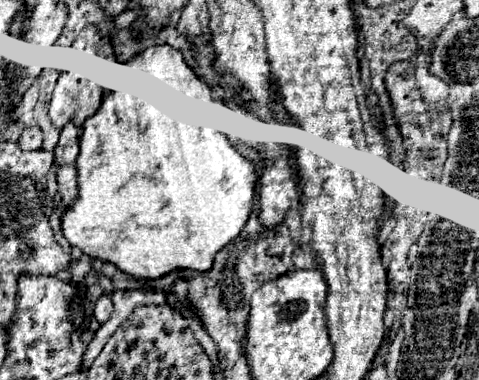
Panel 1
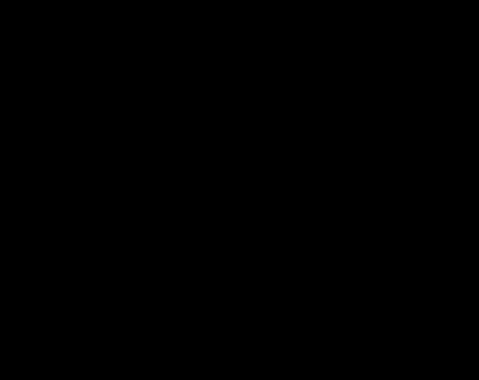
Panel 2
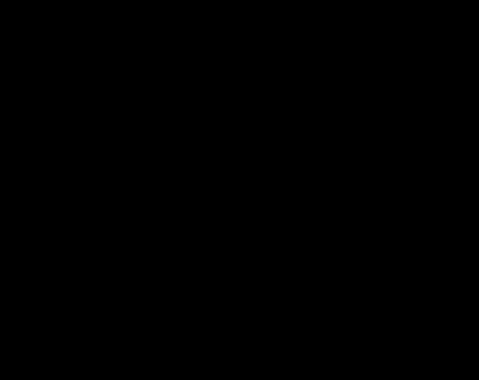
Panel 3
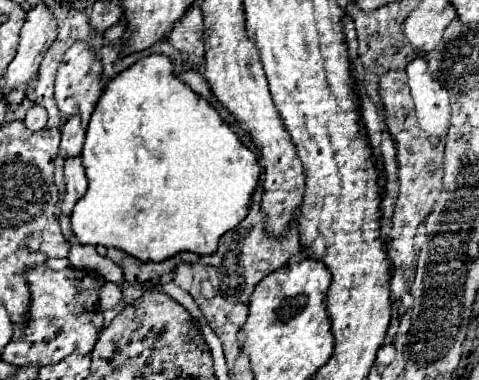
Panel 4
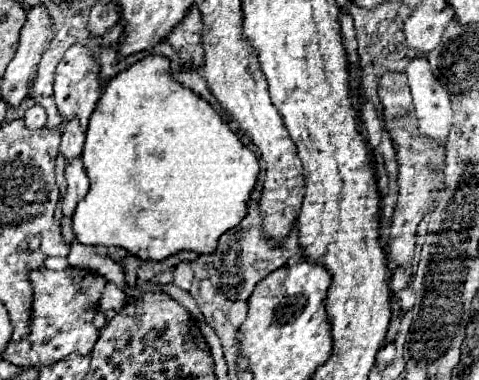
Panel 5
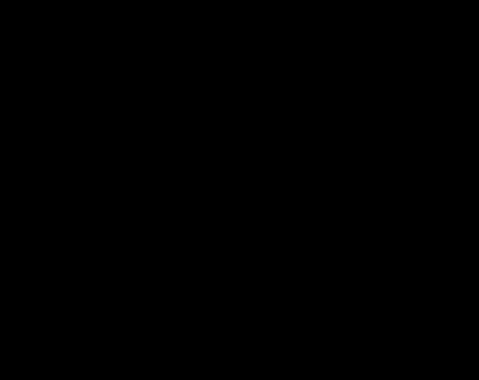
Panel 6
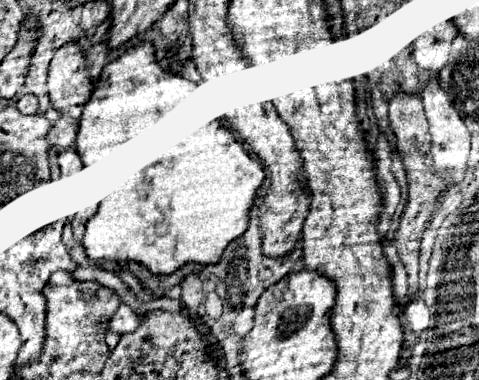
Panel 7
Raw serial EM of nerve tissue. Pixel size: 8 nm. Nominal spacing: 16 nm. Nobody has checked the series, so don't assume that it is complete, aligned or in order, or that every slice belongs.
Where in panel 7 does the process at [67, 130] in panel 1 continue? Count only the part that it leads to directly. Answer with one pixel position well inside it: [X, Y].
[64, 135]

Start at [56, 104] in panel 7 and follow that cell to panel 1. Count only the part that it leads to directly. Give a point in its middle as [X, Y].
[79, 90]

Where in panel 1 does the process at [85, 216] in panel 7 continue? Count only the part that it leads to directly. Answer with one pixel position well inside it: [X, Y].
[68, 187]

